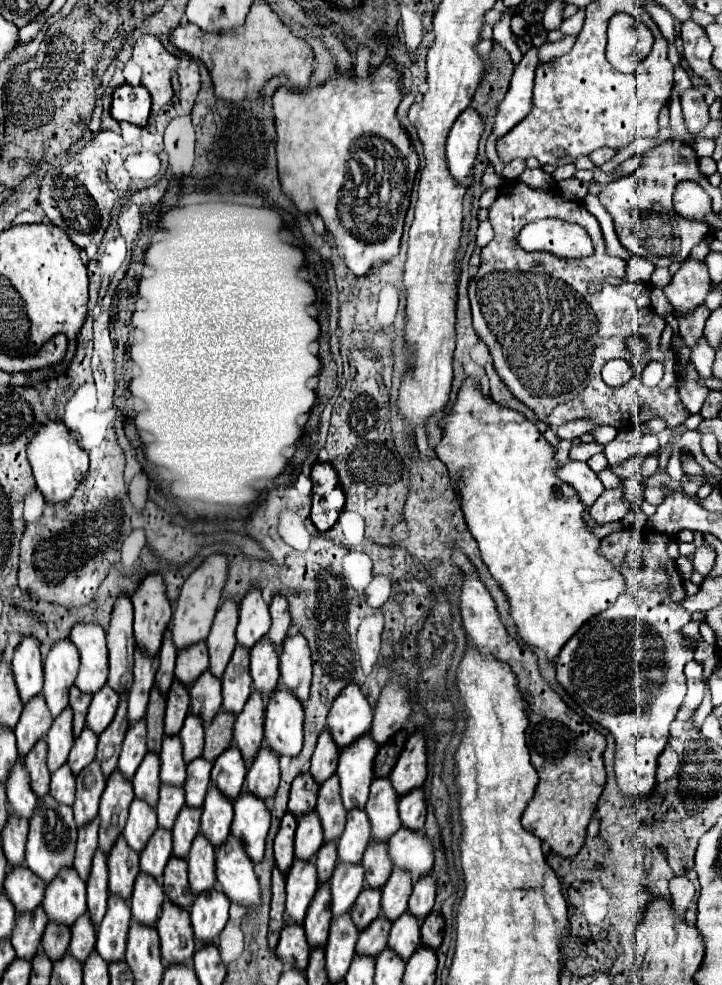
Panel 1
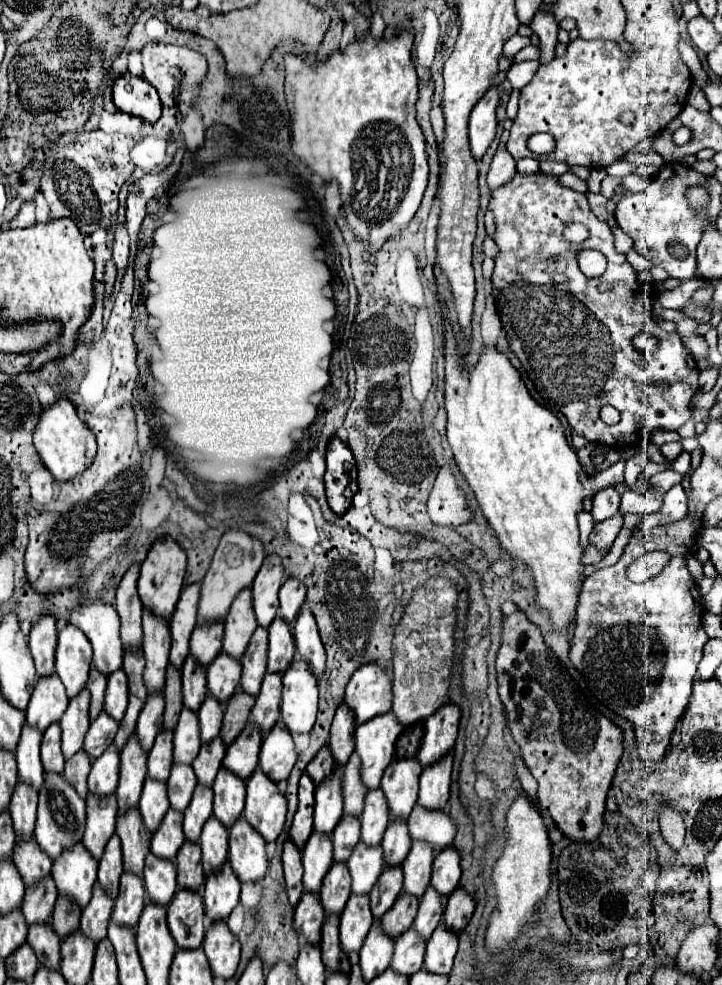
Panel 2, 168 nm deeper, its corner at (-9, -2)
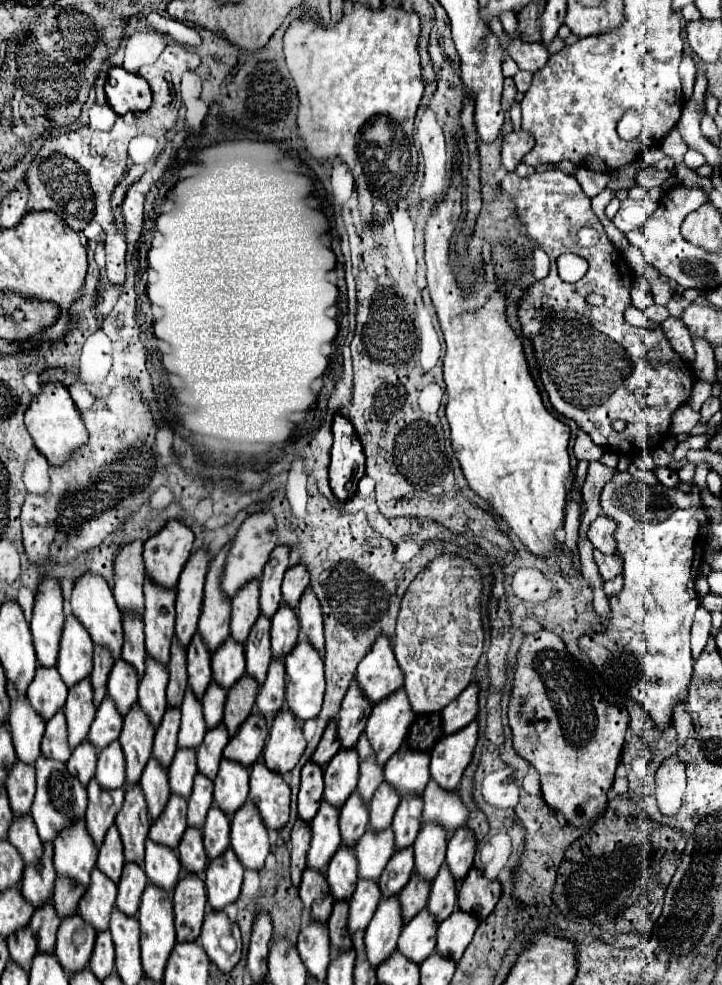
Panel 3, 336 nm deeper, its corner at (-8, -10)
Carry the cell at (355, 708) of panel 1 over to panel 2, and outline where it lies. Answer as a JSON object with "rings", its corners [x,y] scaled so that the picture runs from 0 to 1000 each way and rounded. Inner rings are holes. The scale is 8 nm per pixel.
{"rings":[[[519,673],[494,679],[478,702],[478,716],[489,722],[494,736],[542,722],[542,691],[533,681]]]}

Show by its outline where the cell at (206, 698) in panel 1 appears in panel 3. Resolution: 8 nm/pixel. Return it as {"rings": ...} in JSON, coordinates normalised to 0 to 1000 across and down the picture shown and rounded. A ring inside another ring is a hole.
{"rings":[[[319,647],[294,665],[294,687],[310,699],[319,699],[341,683],[338,677],[341,677],[338,675],[338,655],[324,653],[324,649]]]}

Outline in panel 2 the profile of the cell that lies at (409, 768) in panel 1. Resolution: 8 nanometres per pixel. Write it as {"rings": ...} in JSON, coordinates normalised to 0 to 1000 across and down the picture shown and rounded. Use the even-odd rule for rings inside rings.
{"rings":[[[614,716],[608,718],[591,732],[589,732],[589,746],[586,754],[578,764],[580,777],[589,781],[605,773],[611,773],[625,760],[633,750],[639,722],[633,716]]]}

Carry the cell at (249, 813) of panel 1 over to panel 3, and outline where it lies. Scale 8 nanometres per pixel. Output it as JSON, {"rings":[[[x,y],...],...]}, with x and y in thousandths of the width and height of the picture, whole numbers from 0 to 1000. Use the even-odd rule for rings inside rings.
{"rings":[[[357,771],[346,781],[346,813],[360,821],[363,834],[371,842],[391,842],[402,827],[402,799],[391,787],[380,787]]]}

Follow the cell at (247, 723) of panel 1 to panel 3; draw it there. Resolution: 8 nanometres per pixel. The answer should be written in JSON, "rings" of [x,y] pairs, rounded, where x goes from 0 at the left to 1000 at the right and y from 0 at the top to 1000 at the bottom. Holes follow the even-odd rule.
{"rings":[[[377,669],[371,687],[366,695],[357,702],[355,708],[355,718],[357,724],[371,730],[371,734],[380,730],[380,726],[391,720],[393,716],[393,697],[396,697],[396,677],[393,671],[385,673],[385,669]]]}

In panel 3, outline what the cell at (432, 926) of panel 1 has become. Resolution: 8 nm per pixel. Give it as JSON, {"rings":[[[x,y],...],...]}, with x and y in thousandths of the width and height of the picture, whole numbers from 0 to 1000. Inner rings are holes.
{"rings":[[[654,880],[634,905],[634,921],[665,933],[673,933],[687,921],[695,907],[695,898],[687,892],[670,890],[670,886]]]}

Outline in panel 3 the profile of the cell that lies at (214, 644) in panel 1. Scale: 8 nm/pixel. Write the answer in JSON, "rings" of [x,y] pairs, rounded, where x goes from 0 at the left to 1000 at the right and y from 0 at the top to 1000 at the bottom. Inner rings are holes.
{"rings":[[[352,588],[352,592],[343,592],[341,596],[335,596],[335,600],[330,600],[330,604],[324,604],[321,608],[319,645],[332,653],[341,651],[352,630],[360,624],[357,596],[360,596],[360,588]]]}

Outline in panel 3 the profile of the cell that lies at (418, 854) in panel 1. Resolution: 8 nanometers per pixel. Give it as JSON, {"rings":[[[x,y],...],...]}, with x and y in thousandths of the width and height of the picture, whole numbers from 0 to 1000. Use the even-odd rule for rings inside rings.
{"rings":[[[596,791],[587,803],[584,836],[607,834],[626,846],[634,840],[640,840],[645,831],[648,831],[648,819],[640,815],[634,803],[626,803],[623,807],[618,807],[618,803],[612,803],[612,799],[607,799],[607,795]]]}

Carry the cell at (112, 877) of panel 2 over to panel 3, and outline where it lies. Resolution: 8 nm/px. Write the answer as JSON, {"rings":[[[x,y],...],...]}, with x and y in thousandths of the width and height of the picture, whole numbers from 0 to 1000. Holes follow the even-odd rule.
{"rings":[[[155,838],[152,844],[147,846],[147,850],[144,850],[144,856],[141,856],[139,866],[136,866],[133,880],[144,888],[150,888],[158,896],[166,894],[169,880],[172,880],[172,866],[169,866],[169,852],[166,852],[161,838]]]}

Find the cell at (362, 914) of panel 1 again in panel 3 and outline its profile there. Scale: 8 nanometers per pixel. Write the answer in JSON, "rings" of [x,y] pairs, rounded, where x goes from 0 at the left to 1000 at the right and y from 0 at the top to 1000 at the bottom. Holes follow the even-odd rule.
{"rings":[[[562,860],[562,864],[548,864],[524,892],[529,909],[540,911],[554,907],[565,896],[571,884],[573,884],[573,864],[568,864],[568,860]]]}

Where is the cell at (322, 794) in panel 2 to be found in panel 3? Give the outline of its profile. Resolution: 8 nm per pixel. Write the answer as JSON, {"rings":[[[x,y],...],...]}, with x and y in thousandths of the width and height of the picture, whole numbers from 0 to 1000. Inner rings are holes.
{"rings":[[[490,758],[485,762],[471,760],[463,771],[449,779],[449,811],[454,815],[460,815],[463,819],[474,819],[479,815],[479,811],[485,809],[485,805],[493,801],[496,795],[496,764],[490,762]]]}

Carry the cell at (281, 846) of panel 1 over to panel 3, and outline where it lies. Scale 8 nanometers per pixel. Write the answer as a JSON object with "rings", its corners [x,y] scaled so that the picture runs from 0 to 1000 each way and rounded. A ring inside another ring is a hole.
{"rings":[[[427,773],[418,779],[418,797],[416,797],[416,805],[413,805],[413,825],[416,829],[429,836],[443,819],[443,811],[446,811],[446,779]]]}

